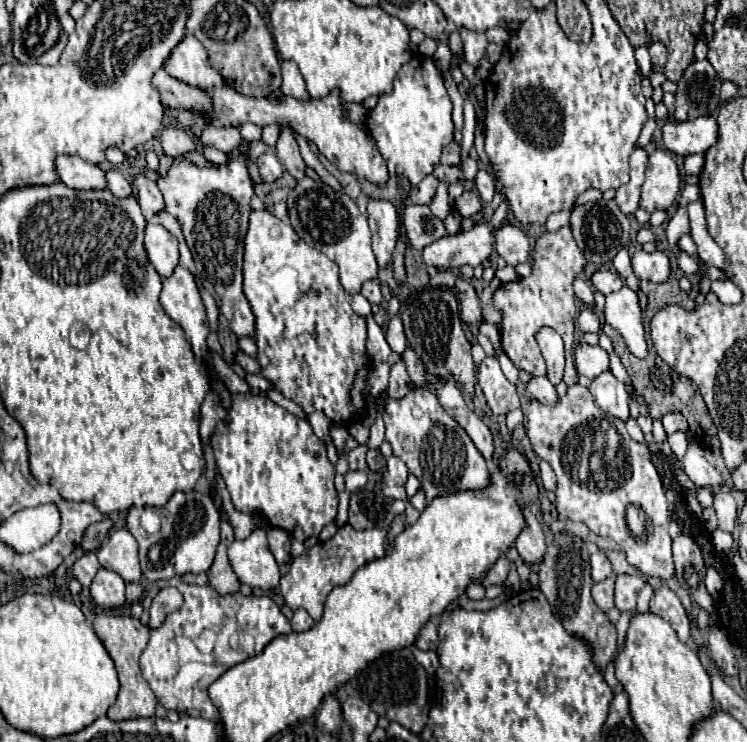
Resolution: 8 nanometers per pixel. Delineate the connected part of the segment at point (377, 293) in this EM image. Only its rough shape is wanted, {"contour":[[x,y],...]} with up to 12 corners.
{"contour":[[367,280],[361,294],[371,304],[381,304],[379,280]]}

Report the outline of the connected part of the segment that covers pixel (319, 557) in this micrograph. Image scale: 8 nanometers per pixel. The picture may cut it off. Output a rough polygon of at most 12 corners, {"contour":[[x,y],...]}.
{"contour":[[341,526],[293,560],[279,592],[319,620],[327,594],[385,556],[385,528]]}

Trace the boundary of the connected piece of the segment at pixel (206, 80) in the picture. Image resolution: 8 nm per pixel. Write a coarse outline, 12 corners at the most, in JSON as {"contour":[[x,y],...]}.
{"contour":[[191,34],[163,70],[195,88],[223,84],[207,50]]}

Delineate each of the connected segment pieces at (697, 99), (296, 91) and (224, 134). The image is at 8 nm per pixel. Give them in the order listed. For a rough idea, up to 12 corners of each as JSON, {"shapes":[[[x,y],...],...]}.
{"shapes":[[[693,60],[677,80],[675,120],[719,110],[721,78]],[[281,62],[281,92],[297,100],[309,100],[297,64]],[[205,128],[203,146],[231,152],[239,146],[239,128]]]}

